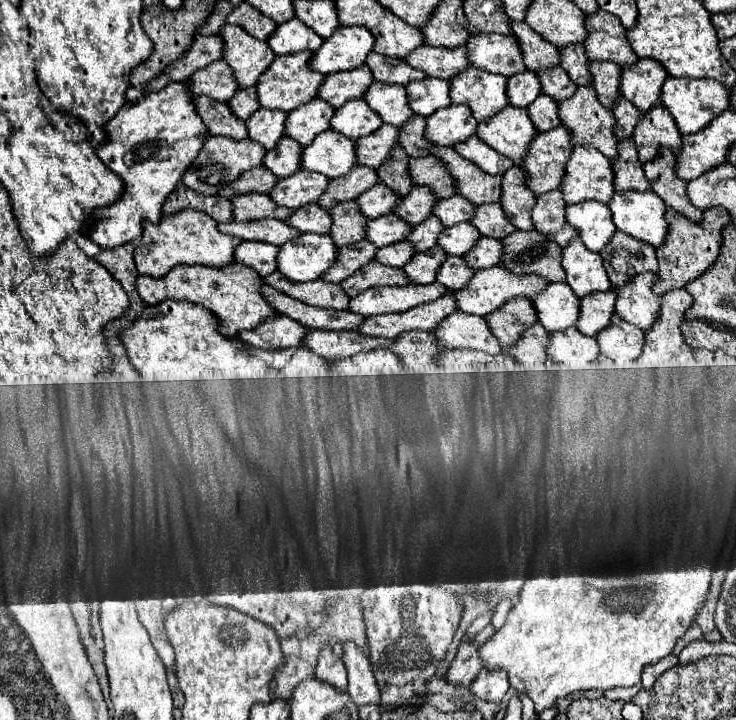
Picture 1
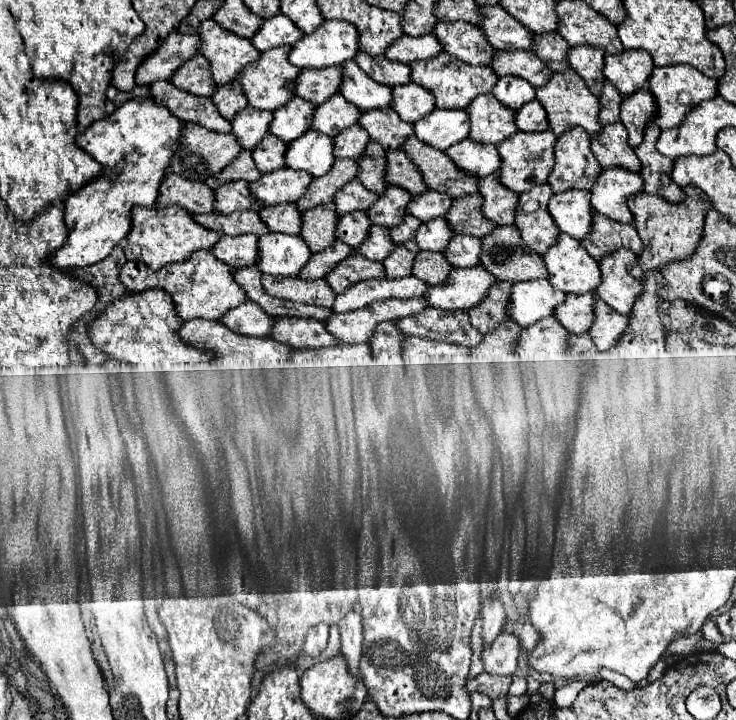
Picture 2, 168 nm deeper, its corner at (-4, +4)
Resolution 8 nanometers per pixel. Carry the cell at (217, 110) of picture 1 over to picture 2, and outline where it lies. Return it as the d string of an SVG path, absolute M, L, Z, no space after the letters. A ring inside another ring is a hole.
M168 80L152 84L150 94L158 104L168 106L170 112L174 112L174 116L178 116L184 122L200 124L200 126L210 128L214 132L230 132L230 128L232 128L230 120L226 120L218 112L216 104L210 98L192 96L190 92L176 88Z

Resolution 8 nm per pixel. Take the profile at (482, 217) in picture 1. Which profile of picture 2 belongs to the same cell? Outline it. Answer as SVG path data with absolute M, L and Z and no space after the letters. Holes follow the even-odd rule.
M480 194L462 196L454 200L450 212L446 214L446 220L452 224L454 232L480 236L480 238L494 232L496 226L492 224L492 220L486 220L486 216L482 214L482 204L484 202Z

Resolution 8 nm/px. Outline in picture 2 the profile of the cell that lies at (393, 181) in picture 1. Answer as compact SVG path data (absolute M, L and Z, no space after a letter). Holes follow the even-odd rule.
M370 142L366 148L366 156L358 160L360 172L358 180L366 184L372 192L384 194L386 190L386 150L378 142Z

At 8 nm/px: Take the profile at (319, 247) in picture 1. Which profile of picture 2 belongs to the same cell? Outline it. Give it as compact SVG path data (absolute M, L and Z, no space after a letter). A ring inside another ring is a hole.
M266 234L258 240L258 270L272 276L298 276L312 252L302 236Z

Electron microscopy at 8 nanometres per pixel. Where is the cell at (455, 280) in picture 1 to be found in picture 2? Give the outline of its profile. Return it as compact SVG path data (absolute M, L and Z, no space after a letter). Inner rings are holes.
M420 252L414 260L414 276L428 284L442 284L454 266L442 256L442 252Z

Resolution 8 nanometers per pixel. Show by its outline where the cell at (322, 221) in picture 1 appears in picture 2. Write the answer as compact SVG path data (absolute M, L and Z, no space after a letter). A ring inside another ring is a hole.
M294 202L268 206L260 212L260 216L272 232L300 234L300 230L302 230L302 212L298 210L298 206Z

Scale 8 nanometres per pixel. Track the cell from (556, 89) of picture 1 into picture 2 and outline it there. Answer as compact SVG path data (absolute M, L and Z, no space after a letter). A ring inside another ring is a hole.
M496 52L492 68L498 76L526 78L536 88L548 84L550 76L554 74L534 52Z

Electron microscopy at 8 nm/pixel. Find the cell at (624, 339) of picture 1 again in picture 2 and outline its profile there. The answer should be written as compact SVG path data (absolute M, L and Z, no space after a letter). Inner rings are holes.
M596 296L596 304L594 304L594 314L596 314L596 320L594 320L588 334L594 340L596 348L606 352L606 350L614 348L618 344L618 340L622 338L622 334L626 332L628 316L622 316L622 314L614 312L598 296Z

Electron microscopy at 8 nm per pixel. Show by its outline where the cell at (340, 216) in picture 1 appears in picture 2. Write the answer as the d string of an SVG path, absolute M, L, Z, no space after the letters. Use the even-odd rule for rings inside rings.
M334 202L322 204L318 208L310 208L302 216L304 228L302 228L302 238L306 244L310 244L312 252L322 252L330 244L334 244L336 238L336 226L338 226L338 214L334 208Z

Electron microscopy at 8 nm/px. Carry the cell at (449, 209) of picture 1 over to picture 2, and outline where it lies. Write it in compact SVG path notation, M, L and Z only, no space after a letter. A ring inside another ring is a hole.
M428 190L428 192L412 198L412 202L408 204L408 212L412 216L416 216L418 220L428 222L428 220L444 218L448 214L450 206L452 206L452 198L450 196L446 196L444 192Z

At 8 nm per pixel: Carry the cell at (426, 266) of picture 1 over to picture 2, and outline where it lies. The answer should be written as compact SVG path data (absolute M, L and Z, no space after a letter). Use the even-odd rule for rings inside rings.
M410 240L410 244L400 244L394 248L394 252L384 260L384 268L388 272L388 278L404 278L412 274L414 256L420 252L418 242Z

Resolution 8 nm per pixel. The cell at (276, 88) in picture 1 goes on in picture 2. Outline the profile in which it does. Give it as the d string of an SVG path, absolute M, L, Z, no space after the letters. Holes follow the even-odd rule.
M278 46L278 48L266 50L262 52L260 60L256 60L254 64L242 70L242 76L238 76L238 82L242 84L242 90L246 92L250 106L260 108L260 110L278 110L296 96L294 86L296 86L296 78L300 76L302 68L290 64L288 54L290 54L290 46Z

